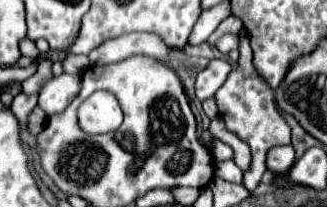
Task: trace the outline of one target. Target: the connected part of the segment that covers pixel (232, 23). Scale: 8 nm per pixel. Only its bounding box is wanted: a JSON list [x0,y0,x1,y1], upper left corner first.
[208,16,242,46]

